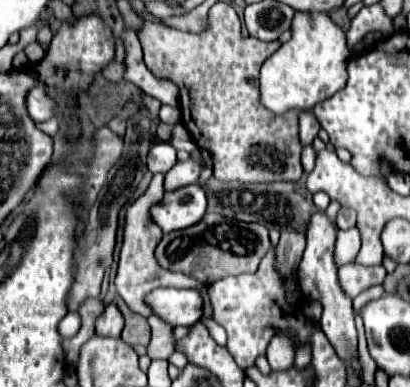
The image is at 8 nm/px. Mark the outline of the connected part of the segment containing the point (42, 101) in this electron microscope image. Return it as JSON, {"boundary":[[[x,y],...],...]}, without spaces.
{"boundary":[[[34,88],[28,96],[28,112],[34,122],[50,120],[56,114],[56,100],[54,96],[46,94],[46,88]]]}

